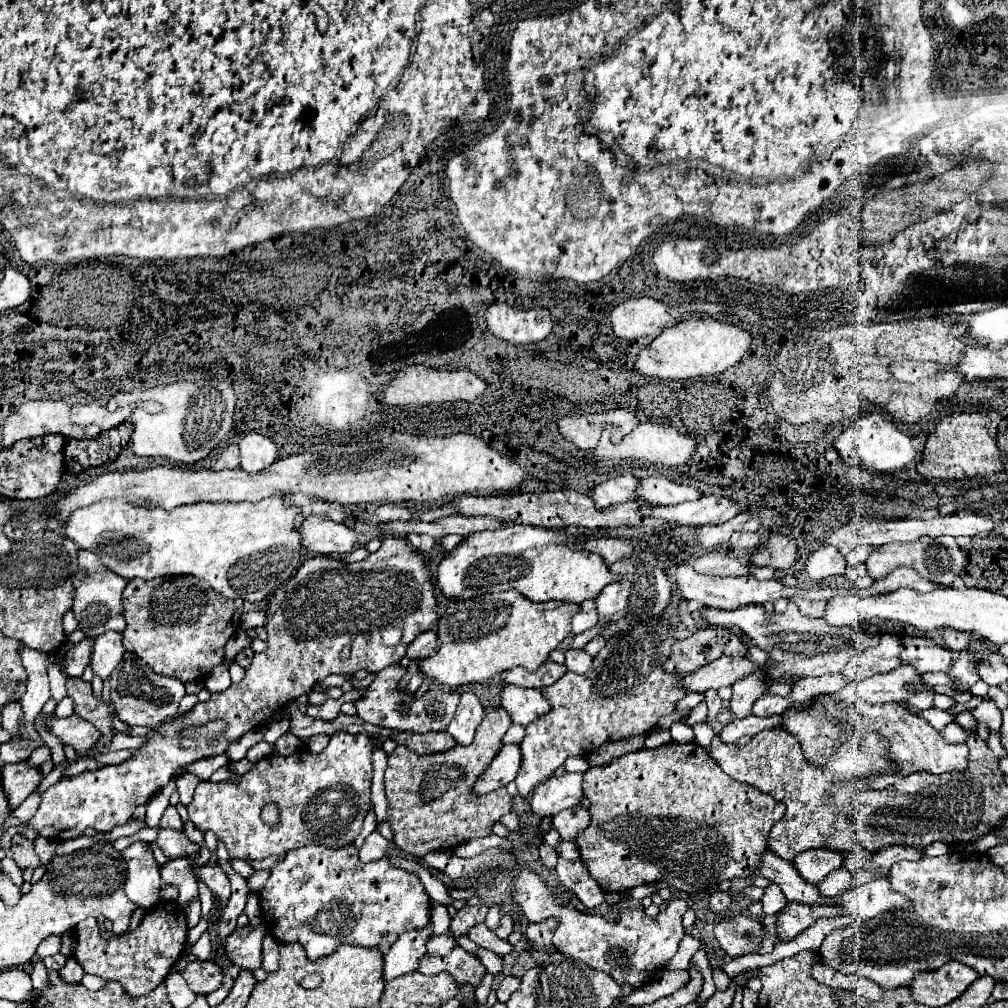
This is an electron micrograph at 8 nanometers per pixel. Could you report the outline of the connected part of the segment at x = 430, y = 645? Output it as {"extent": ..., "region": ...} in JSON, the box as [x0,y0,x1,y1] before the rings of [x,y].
{"extent":[406,630,438,660],"region":[[[428,630],[428,632],[416,636],[416,640],[408,646],[406,656],[408,656],[410,660],[428,658],[428,656],[432,656],[432,654],[436,652],[436,648],[438,648],[438,636],[436,636],[436,632]]]}

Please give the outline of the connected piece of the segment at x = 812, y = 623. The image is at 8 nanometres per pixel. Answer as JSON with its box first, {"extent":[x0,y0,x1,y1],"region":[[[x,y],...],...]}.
{"extent":[702,602,884,680],"region":[[[796,602],[788,604],[788,610],[784,614],[772,614],[766,616],[762,606],[748,604],[738,610],[714,610],[706,608],[702,614],[710,620],[712,626],[720,628],[740,628],[760,650],[764,650],[770,660],[770,672],[768,676],[772,680],[800,680],[808,676],[826,676],[826,674],[836,674],[842,672],[844,666],[856,652],[866,652],[874,648],[874,644],[880,640],[884,634],[884,628],[880,624],[868,622],[860,624],[860,628],[832,628],[824,618],[810,618],[804,616],[798,610]]]}

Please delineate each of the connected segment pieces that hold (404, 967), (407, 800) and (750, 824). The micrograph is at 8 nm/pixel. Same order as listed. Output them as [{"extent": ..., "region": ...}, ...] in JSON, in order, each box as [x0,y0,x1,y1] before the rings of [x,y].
[{"extent":[384,924,432,982],"region":[[[432,924],[422,930],[410,930],[400,934],[384,956],[384,980],[390,982],[402,974],[418,968],[418,958],[426,954],[426,942],[432,938]]]},{"extent":[384,706,512,858],"region":[[[488,706],[484,720],[480,722],[474,742],[470,746],[456,744],[448,752],[436,752],[436,754],[416,754],[402,744],[396,746],[396,750],[388,756],[384,788],[386,788],[386,798],[388,798],[388,824],[394,830],[394,842],[404,852],[422,858],[426,852],[446,850],[450,846],[456,848],[472,838],[482,838],[482,836],[492,834],[494,822],[512,810],[512,806],[510,806],[512,796],[506,792],[506,788],[498,788],[484,796],[474,796],[472,788],[474,788],[476,780],[484,774],[484,768],[492,762],[492,756],[496,756],[496,752],[500,752],[504,732],[508,732],[510,726],[512,726],[512,718],[508,716],[508,712],[504,712],[504,708]]]},{"extent":[576,742,786,894],"region":[[[668,742],[668,744],[654,748],[654,750],[648,750],[648,748],[636,750],[636,752],[624,754],[620,758],[614,758],[608,764],[592,766],[590,770],[584,772],[584,794],[586,794],[588,810],[592,814],[592,824],[576,836],[576,844],[580,848],[582,860],[588,866],[592,878],[602,886],[604,892],[626,892],[626,890],[640,886],[640,884],[666,880],[670,888],[678,888],[680,892],[686,892],[686,894],[700,894],[700,892],[708,892],[708,890],[718,888],[718,884],[722,880],[752,876],[760,864],[760,856],[768,850],[768,832],[772,830],[772,826],[776,822],[780,822],[780,818],[786,812],[786,806],[778,800],[774,800],[772,796],[768,796],[766,792],[760,792],[758,788],[752,788],[750,784],[740,784],[738,780],[728,778],[728,774],[722,772],[718,762],[712,760],[712,756],[702,746],[698,746],[694,742],[688,742],[688,744]]]}]

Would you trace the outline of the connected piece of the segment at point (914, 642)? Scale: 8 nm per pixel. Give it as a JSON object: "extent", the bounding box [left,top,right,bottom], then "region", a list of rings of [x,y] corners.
{"extent":[900,638,952,672],"region":[[[906,638],[900,650],[900,658],[904,664],[912,664],[918,672],[948,672],[948,664],[952,664],[952,652],[944,644],[938,644],[930,638]]]}

